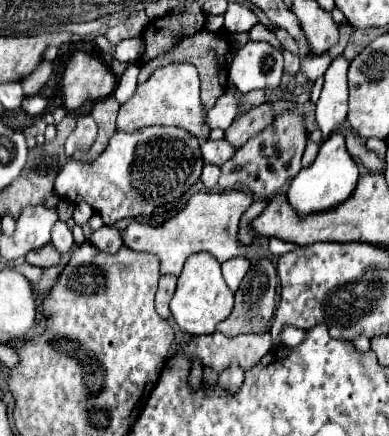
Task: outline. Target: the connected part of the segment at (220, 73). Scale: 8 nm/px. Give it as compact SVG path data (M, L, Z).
M200 30L198 34L194 36L188 36L184 40L180 40L176 46L172 46L172 50L148 60L142 68L140 68L140 74L138 74L138 82L146 82L148 76L164 66L164 64L170 64L170 62L190 62L198 68L200 72L200 80L202 80L202 104L204 104L204 110L210 110L214 106L214 102L220 98L220 94L224 94L226 90L226 78L228 78L228 62L224 58L224 52L230 48L228 44L228 36L226 34L210 34L206 30Z

